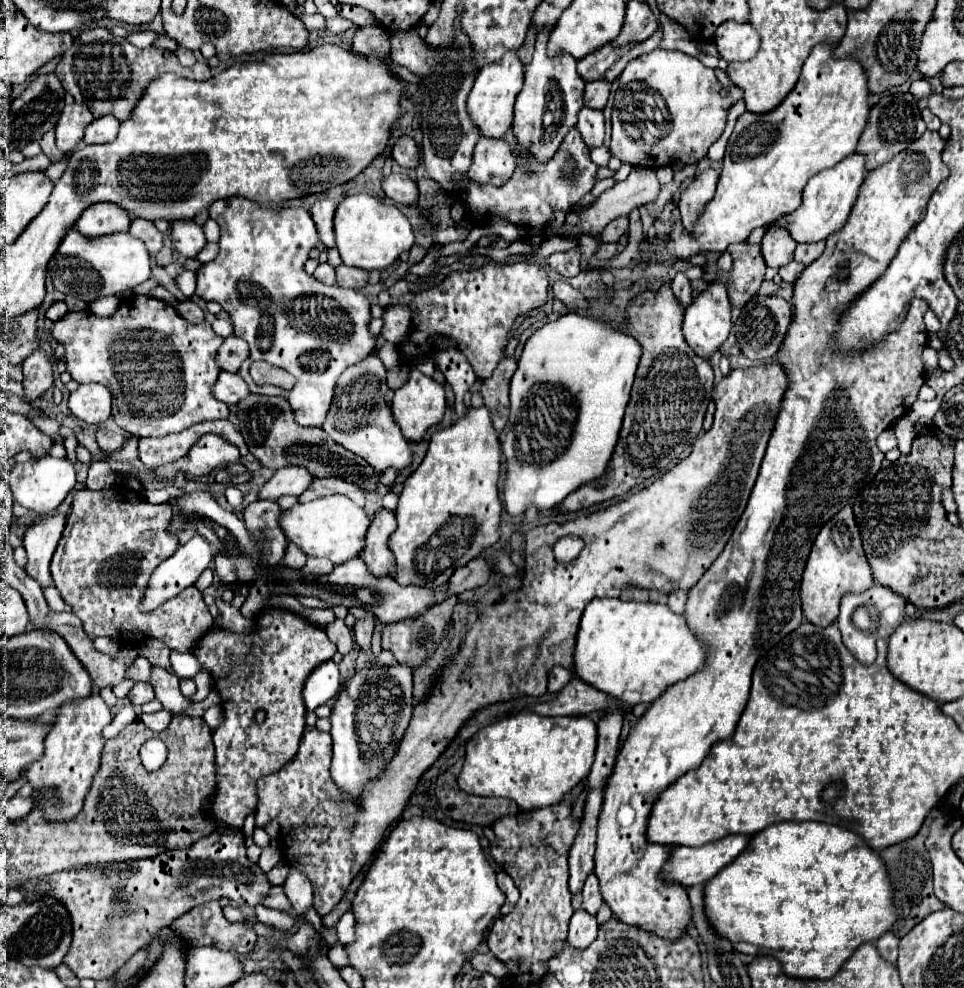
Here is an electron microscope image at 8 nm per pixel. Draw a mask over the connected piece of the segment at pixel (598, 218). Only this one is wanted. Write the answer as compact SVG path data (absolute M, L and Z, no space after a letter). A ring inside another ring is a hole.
M633 167L629 177L621 183L617 183L615 187L607 189L601 197L597 197L597 201L587 207L585 211L581 213L571 213L569 215L569 225L581 225L583 231L593 231L593 233L601 233L605 229L607 223L611 223L613 219L619 219L619 217L627 217L633 209L639 209L643 205L649 205L657 199L661 191L661 185L657 183L657 177L654 168L651 167Z

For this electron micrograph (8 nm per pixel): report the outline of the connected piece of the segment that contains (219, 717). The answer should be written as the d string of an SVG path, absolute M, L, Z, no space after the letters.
M209 707L209 709L205 711L205 715L203 715L203 721L205 721L211 729L219 727L221 721L223 721L223 711L221 711L221 707Z

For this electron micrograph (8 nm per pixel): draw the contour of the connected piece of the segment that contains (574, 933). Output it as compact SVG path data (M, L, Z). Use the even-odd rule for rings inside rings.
M577 909L571 917L571 923L569 923L569 945L573 947L589 947L593 943L593 939L597 937L597 919L595 915L587 913L585 909Z

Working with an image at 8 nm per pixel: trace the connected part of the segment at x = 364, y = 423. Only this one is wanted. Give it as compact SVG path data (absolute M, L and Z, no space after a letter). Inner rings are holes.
M377 355L367 357L365 361L349 367L341 381L337 383L337 393L333 397L333 405L323 423L323 429L329 433L333 441L343 445L345 449L357 453L377 471L385 471L389 467L401 471L411 465L411 449L409 441L403 437L399 425L393 419L391 407L385 401L387 387L387 371Z

